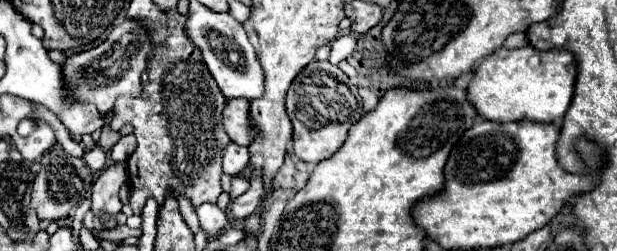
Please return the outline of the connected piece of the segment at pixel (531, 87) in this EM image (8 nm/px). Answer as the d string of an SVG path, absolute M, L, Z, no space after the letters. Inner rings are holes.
M530 45L522 49L500 47L488 55L468 85L468 99L476 111L490 121L540 121L554 123L570 107L576 83L576 61L570 51L538 51Z

